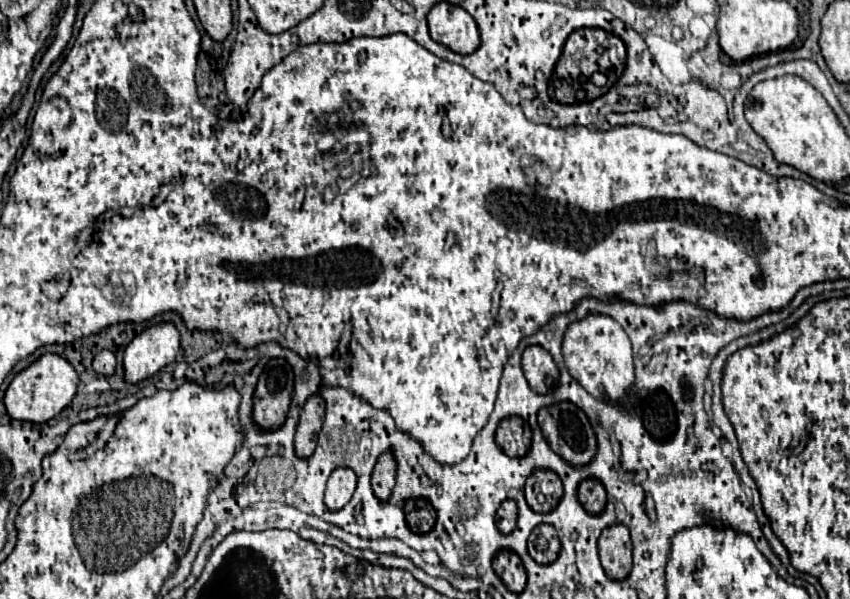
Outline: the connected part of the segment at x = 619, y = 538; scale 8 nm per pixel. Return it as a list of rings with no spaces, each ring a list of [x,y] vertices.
[[[621,523],[603,529],[599,537],[599,557],[611,579],[625,579],[631,571],[631,539],[629,529]]]

